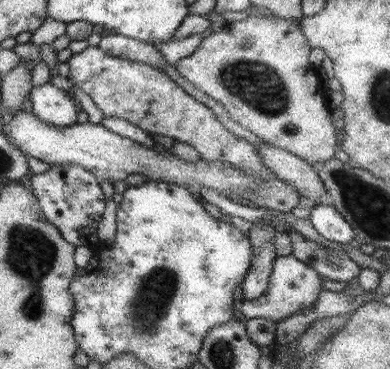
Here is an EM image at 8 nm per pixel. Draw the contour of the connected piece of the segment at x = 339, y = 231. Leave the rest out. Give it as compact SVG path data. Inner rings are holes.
M314 205L309 210L309 221L319 236L336 246L344 246L355 240L353 229L333 205Z

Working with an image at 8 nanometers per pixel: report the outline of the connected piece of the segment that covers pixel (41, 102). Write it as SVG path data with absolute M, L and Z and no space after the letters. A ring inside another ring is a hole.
M52 80L31 88L28 97L31 112L40 122L57 127L77 123L79 105Z

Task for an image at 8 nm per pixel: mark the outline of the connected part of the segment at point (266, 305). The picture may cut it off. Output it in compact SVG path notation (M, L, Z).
M293 255L276 256L273 261L272 270L269 275L266 291L250 303L243 300L231 302L231 314L235 316L240 312L243 318L265 318L267 320L281 321L295 311L300 311L305 306L311 306L317 300L317 294L323 290L321 279L317 272L299 262Z

